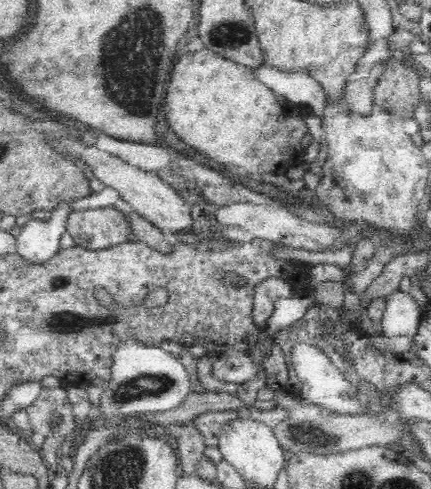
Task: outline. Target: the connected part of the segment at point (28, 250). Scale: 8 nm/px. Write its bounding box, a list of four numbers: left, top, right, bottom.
[16,208,69,264]

